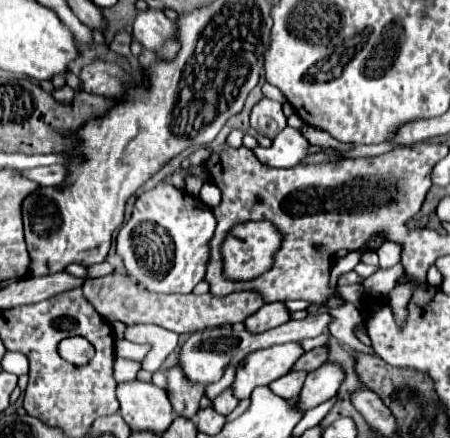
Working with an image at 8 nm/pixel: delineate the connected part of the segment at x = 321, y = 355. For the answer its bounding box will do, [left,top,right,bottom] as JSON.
[293,346,329,372]

